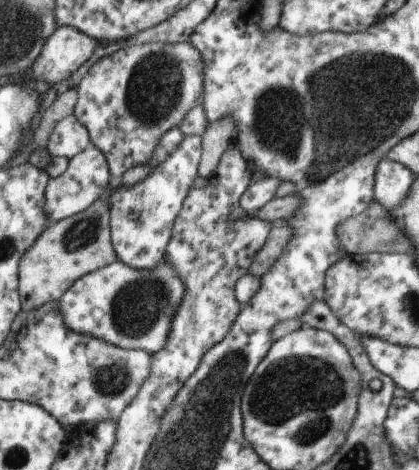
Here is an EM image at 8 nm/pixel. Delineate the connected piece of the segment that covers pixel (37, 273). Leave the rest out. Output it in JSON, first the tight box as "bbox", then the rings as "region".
{"bbox":[19,181,117,311],"region":[[[115,181],[84,211],[50,224],[22,254],[19,263],[21,309],[30,311],[45,303],[58,302],[64,292],[83,275],[117,261],[111,243],[111,194]]]}

